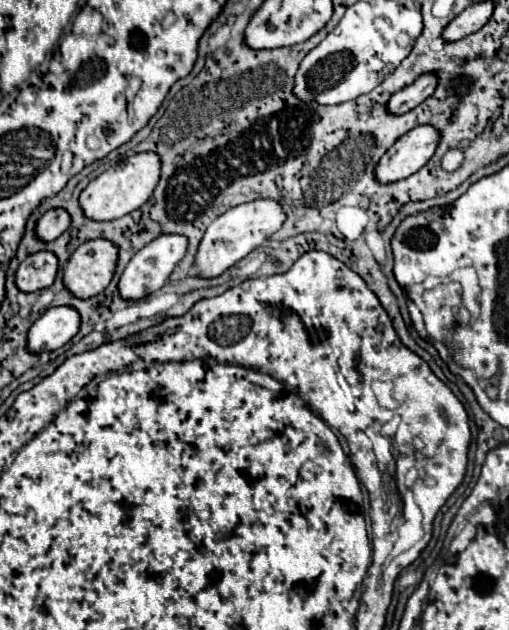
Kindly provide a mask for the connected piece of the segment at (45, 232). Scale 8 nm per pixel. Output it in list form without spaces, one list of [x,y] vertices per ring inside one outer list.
[[[65,209],[47,211],[35,225],[35,237],[39,241],[55,241],[69,227],[69,215]]]

